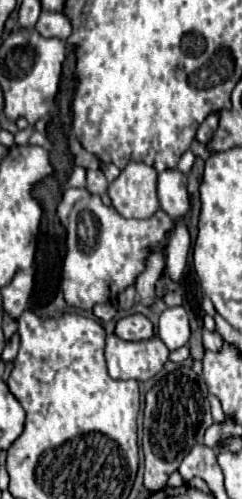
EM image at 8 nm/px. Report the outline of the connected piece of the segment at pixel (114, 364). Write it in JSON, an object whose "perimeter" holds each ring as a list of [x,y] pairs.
{"perimeter":[[[111,334],[107,336],[105,360],[111,378],[131,378],[137,382],[145,382],[159,370],[163,370],[163,364],[169,360],[169,350],[157,336],[139,342],[127,342]]]}

